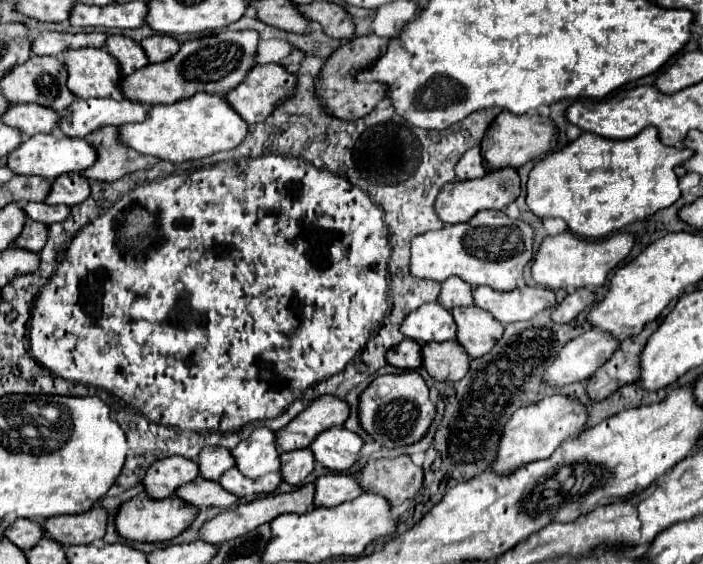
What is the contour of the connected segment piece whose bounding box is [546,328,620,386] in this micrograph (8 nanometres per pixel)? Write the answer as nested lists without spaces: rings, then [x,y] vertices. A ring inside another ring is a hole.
[[[592,328],[570,340],[546,370],[546,382],[564,386],[590,378],[618,350],[618,338]]]

